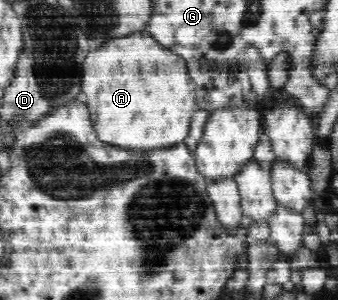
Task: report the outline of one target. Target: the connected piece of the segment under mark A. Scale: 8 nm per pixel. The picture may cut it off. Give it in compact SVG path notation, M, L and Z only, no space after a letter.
M147 32L134 33L130 34L130 36L108 40L108 42L104 42L104 46L102 46L102 44L99 44L98 46L100 46L98 50L91 50L88 56L86 56L81 72L81 98L85 105L90 108L90 116L92 116L91 122L94 130L96 130L95 133L98 138L100 138L102 142L116 144L116 146L122 146L122 148L128 148L128 150L151 151L154 149L166 149L166 146L170 148L170 146L182 143L182 140L188 137L193 114L198 109L196 104L195 84L192 77L188 74L186 62L172 50L166 49L164 46L158 44L158 41Z

